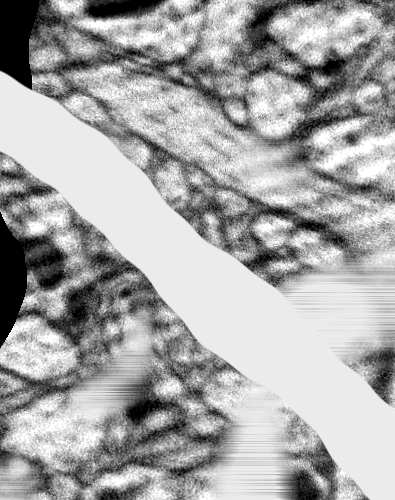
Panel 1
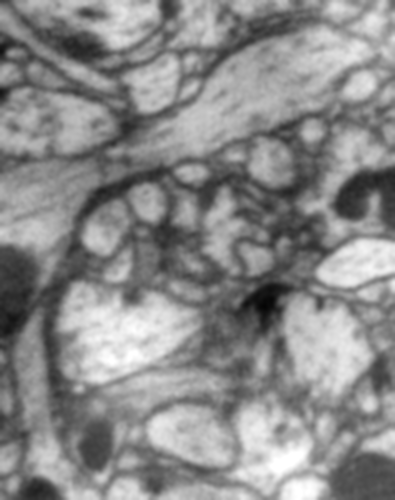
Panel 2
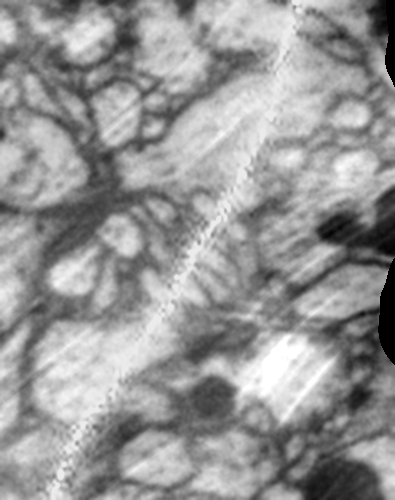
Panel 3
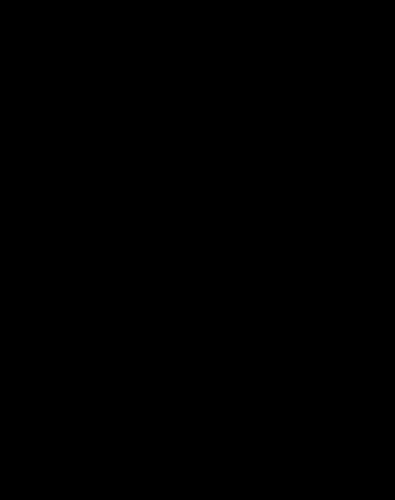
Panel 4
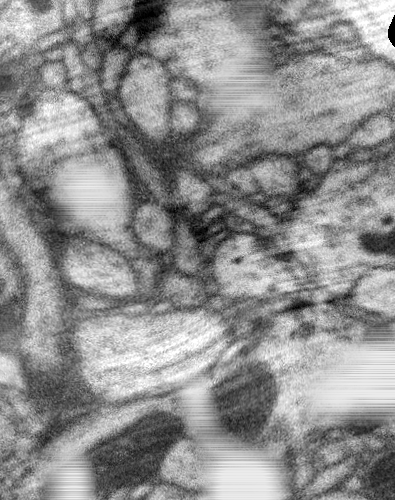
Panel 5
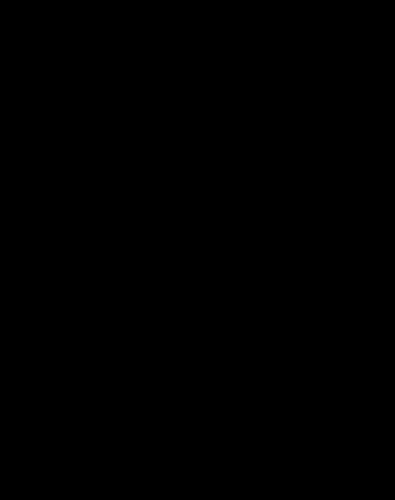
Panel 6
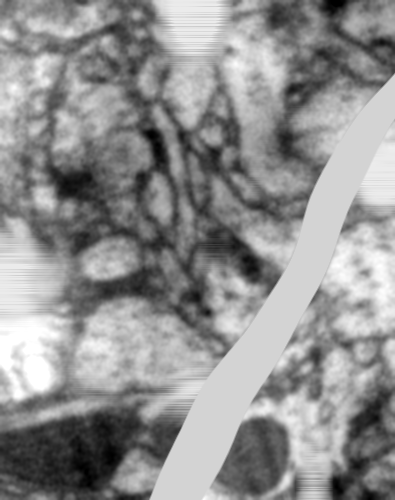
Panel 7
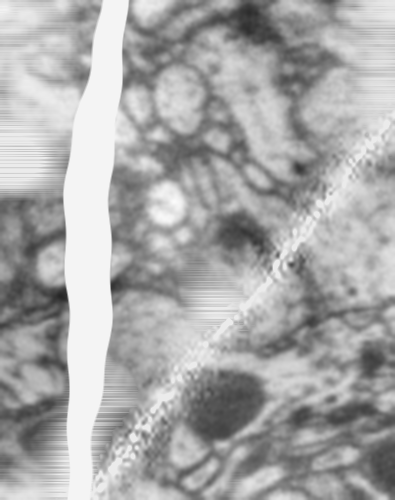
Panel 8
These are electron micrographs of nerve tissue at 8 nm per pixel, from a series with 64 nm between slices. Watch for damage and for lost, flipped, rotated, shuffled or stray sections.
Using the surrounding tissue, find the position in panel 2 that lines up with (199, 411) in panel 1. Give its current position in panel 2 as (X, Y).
(204, 336)

